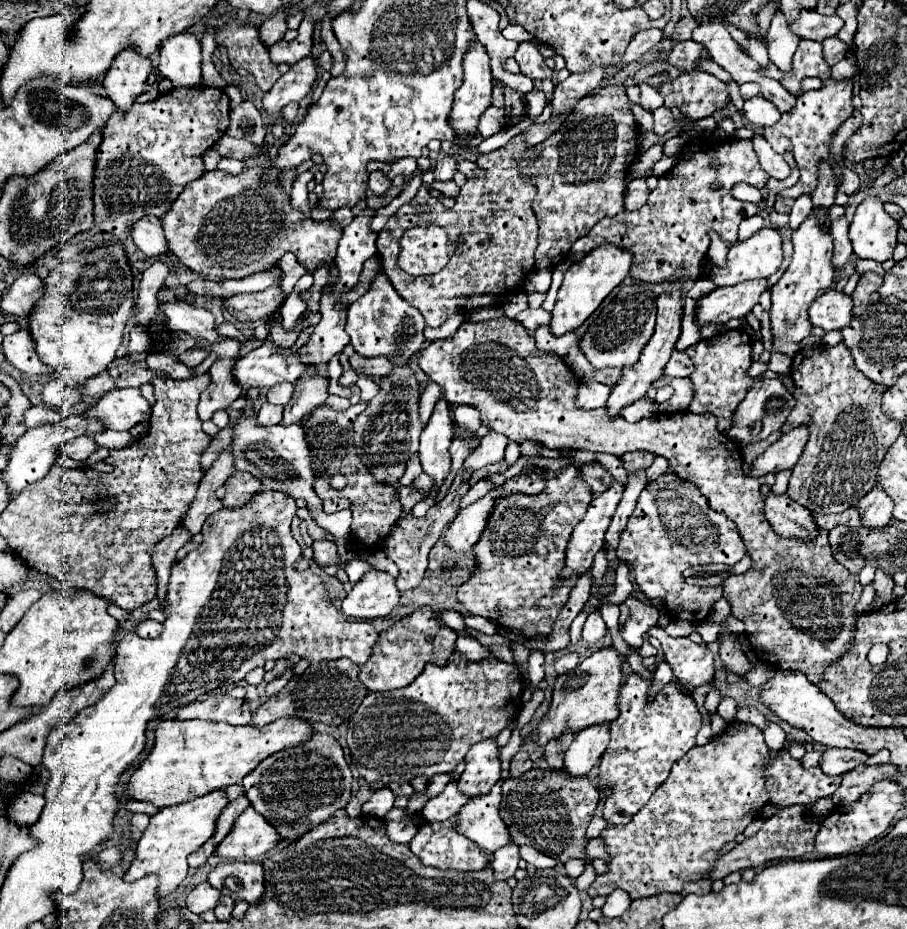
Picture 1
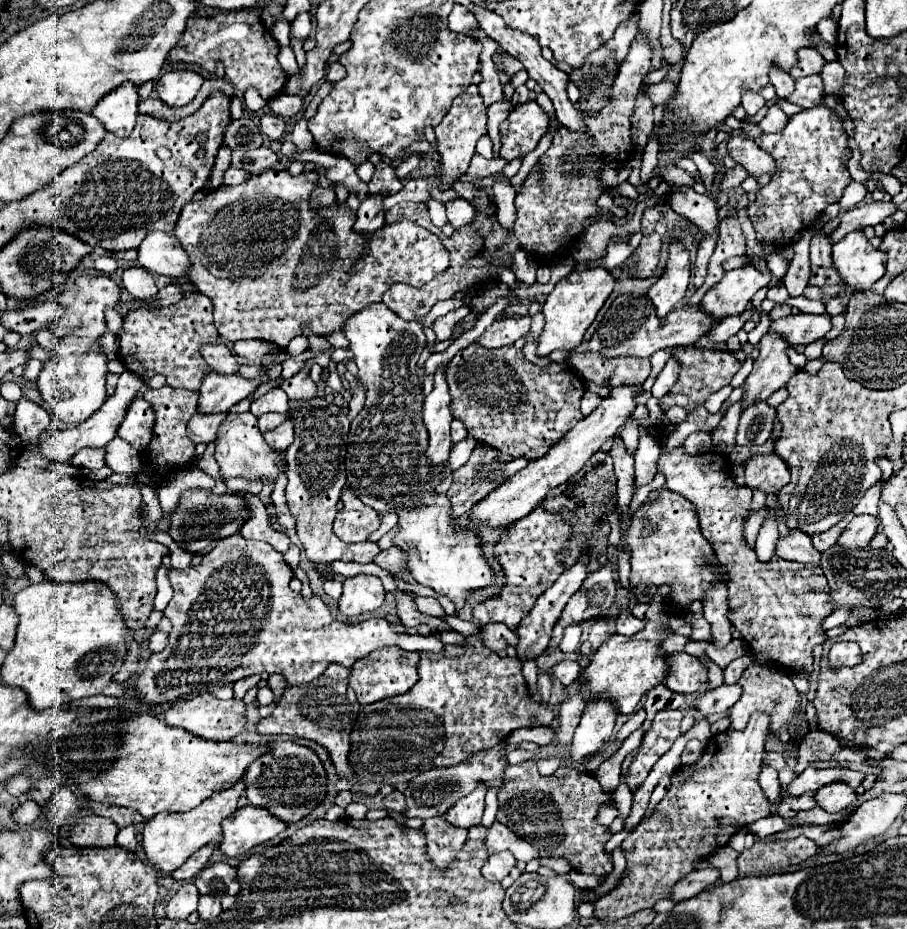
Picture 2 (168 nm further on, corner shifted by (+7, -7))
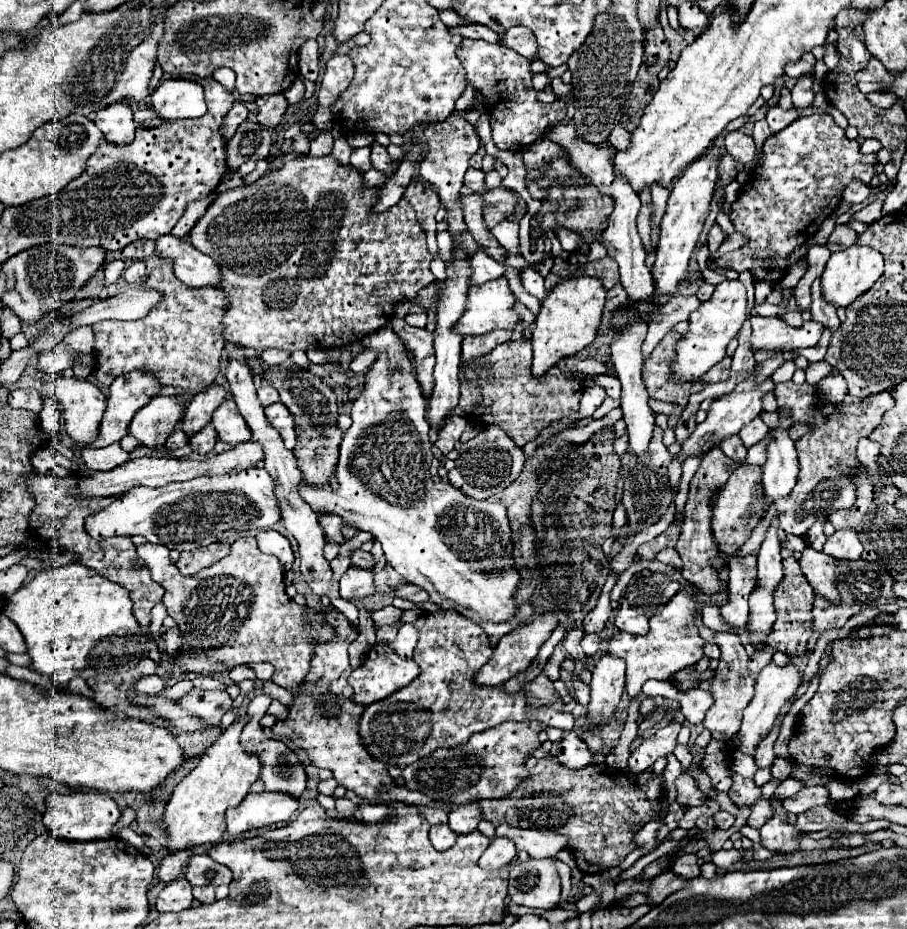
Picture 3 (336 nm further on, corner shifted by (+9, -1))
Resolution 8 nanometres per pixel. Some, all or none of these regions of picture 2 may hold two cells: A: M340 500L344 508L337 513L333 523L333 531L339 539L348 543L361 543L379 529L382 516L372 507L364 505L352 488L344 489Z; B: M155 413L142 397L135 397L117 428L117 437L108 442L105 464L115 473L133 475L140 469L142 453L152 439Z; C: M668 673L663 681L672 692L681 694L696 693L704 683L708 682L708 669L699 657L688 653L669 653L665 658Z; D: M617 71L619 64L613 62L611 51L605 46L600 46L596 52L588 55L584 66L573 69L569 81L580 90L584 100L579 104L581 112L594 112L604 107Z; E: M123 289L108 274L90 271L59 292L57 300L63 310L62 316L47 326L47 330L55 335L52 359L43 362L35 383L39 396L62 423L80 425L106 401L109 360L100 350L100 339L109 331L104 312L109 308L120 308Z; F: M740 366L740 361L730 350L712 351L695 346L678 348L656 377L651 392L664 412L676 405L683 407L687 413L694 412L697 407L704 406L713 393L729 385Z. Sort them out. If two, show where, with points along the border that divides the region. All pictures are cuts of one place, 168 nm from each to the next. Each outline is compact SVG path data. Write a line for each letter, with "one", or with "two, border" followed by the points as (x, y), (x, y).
A: one
B: two, border (117, 437), (119, 436), (127, 440), (141, 453)
C: one
D: one
E: one
F: two, border (672, 356), (680, 363), (679, 372), (669, 391), (658, 400)

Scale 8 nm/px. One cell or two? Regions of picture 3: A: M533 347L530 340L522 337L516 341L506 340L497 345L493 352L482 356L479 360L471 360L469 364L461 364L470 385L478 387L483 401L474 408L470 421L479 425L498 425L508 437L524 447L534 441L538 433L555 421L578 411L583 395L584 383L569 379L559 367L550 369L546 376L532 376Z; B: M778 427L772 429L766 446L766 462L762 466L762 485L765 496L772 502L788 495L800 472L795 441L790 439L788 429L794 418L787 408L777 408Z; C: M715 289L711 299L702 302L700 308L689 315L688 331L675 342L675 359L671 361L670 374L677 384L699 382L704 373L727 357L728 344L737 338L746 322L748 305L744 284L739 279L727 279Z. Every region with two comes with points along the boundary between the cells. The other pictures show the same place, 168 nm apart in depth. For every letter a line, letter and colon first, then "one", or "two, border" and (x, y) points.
A: one
B: one
C: one

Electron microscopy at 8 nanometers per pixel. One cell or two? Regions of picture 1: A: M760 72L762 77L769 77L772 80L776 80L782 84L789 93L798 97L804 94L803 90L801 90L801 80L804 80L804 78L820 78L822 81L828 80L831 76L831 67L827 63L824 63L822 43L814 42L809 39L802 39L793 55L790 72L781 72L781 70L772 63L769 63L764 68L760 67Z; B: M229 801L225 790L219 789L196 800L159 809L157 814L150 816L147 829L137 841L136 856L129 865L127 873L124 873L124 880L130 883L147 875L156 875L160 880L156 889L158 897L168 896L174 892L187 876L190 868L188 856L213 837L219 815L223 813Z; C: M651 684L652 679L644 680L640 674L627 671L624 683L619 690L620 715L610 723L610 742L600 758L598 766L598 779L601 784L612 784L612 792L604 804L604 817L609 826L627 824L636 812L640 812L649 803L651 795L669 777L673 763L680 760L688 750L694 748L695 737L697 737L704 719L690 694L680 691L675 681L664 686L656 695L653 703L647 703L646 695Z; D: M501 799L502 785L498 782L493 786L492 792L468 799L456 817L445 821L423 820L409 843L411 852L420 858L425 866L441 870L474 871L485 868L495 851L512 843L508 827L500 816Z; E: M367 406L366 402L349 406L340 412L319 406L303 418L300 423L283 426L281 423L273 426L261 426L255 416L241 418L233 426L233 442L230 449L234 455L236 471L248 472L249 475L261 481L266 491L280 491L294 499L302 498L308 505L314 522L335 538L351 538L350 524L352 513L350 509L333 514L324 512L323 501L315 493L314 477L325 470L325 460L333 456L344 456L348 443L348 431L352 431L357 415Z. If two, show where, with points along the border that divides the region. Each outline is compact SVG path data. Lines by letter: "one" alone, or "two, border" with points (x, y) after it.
A: one
B: one
C: one
D: two, border (456, 817), (455, 828), (491, 855)
E: two, border (301, 423), (312, 458), (311, 471), (314, 476)

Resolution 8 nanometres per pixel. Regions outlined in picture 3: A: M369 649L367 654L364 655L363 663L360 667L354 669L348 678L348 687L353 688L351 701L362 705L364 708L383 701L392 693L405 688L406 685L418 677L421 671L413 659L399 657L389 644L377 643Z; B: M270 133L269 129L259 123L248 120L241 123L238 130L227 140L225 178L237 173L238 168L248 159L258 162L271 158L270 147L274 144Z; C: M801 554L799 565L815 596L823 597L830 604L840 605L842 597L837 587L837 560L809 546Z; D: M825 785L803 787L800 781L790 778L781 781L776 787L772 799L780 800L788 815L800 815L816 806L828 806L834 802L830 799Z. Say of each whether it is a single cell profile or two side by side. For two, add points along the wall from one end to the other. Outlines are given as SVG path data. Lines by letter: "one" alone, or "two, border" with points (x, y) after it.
A: one
B: one
C: one
D: two, border (802, 788), (791, 796), (780, 801)

